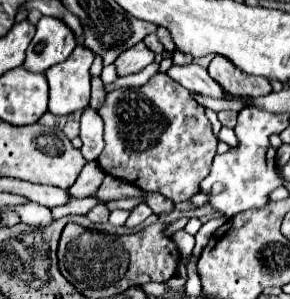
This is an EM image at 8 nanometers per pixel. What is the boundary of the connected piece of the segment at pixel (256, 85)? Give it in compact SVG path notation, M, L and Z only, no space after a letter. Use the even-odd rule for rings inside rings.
M214 56L214 60L210 62L210 76L216 82L220 82L220 86L232 96L242 96L242 94L266 96L266 94L272 92L268 78L250 76L250 74L242 72L240 68L236 68L224 56Z

